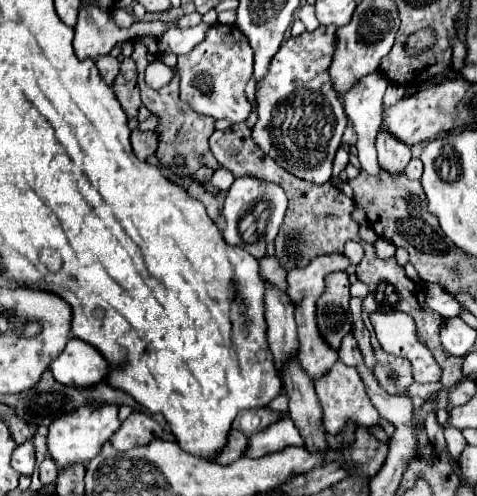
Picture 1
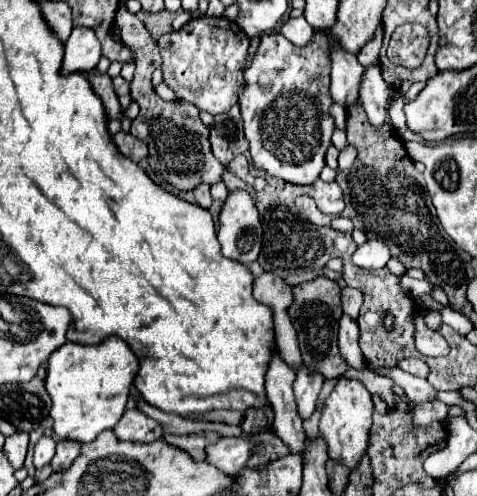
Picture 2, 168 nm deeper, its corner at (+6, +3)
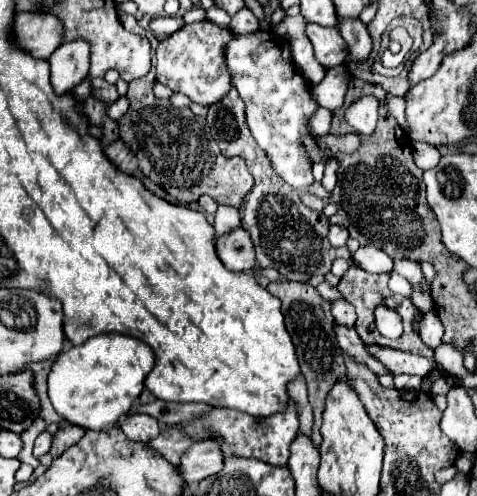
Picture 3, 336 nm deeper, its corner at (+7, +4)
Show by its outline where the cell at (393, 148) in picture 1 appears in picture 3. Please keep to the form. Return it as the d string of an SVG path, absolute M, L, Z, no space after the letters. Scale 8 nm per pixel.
M344 20L340 22L340 34L348 44L350 50L350 58L354 62L366 62L372 54L372 38L368 34L366 24L362 24L360 20Z

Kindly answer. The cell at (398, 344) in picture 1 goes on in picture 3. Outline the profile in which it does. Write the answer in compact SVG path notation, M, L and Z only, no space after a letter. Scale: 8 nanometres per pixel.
M368 346L368 352L376 356L380 362L386 364L386 368L392 374L414 374L414 376L426 376L432 368L434 362L426 360L422 356L402 352L402 350L392 350L392 348L378 348L378 346Z

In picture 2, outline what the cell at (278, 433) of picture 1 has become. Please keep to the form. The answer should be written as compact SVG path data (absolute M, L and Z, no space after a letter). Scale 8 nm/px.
M225 437L209 445L205 461L211 465L217 465L219 471L231 475L231 473L241 471L247 465L247 459L251 457L251 453L253 453L253 443L245 439Z

